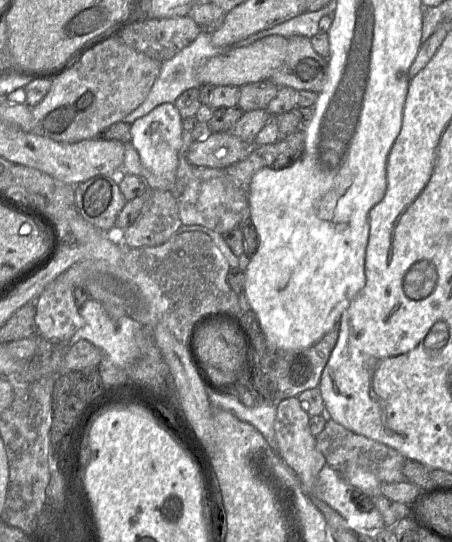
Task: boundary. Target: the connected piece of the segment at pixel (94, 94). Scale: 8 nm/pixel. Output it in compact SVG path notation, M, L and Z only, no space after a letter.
M110 39L99 44L87 51L74 67L53 79L44 99L31 107L34 119L32 132L63 143L99 137L104 129L121 122L144 102L159 75L161 63L128 46L121 39Z

